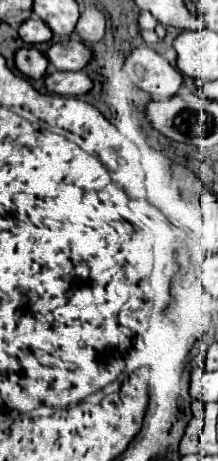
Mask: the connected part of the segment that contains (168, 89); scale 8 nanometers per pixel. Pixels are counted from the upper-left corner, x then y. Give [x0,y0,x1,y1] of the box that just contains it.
[125,46,183,98]

